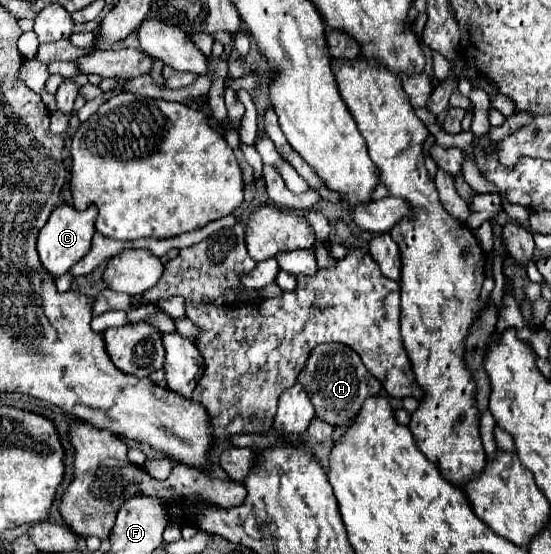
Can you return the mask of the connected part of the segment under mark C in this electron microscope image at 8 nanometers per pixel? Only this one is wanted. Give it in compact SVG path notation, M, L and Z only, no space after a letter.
M61 204L53 210L51 218L47 220L47 224L43 226L43 230L39 232L39 238L37 238L39 260L53 278L63 276L75 262L79 262L91 250L91 238L95 234L95 216L97 216L95 206L87 208L85 212L77 212L69 204Z

